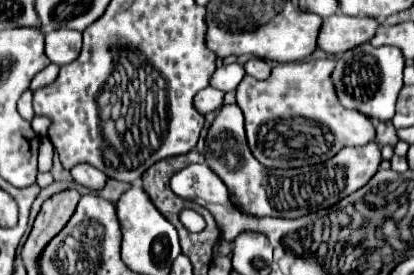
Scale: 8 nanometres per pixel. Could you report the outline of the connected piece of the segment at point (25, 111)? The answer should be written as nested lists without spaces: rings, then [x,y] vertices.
[[[27,90],[23,96],[21,96],[21,100],[19,100],[19,104],[17,104],[17,110],[19,110],[19,114],[25,118],[25,120],[33,120],[33,106],[31,106],[31,98],[33,98],[33,92],[31,90]]]

